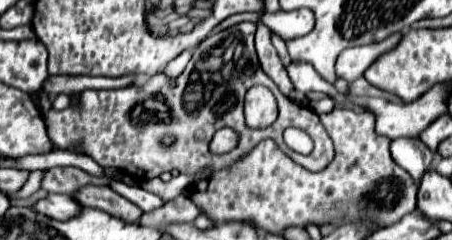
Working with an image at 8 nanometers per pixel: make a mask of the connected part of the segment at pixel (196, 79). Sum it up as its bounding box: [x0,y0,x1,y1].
[44,21,334,187]

